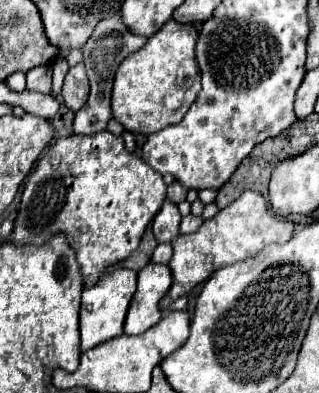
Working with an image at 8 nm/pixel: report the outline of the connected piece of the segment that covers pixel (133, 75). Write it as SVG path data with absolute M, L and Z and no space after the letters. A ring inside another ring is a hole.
M170 19L160 31L156 31L156 35L152 35L148 39L148 43L144 47L140 47L138 51L134 51L132 55L128 55L114 77L114 89L112 89L112 117L130 133L142 133L142 135L150 135L160 131L166 125L178 123L184 113L190 109L190 105L194 103L198 91L200 91L200 71L198 71L198 63L196 63L196 55L194 55L194 45L196 45L196 37L198 31L194 25L186 23L176 23L174 19Z

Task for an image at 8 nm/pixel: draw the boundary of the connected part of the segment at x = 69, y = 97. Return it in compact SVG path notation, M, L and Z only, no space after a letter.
M78 63L74 67L70 67L70 71L66 73L64 85L62 85L62 103L72 109L78 111L82 109L82 105L88 99L88 77L86 77L86 69L84 63Z

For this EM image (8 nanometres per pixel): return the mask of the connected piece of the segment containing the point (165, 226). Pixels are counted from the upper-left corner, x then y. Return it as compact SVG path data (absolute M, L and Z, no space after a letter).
M166 201L156 215L152 223L152 231L158 243L170 243L178 235L178 225L180 225L180 213L178 207L170 201Z

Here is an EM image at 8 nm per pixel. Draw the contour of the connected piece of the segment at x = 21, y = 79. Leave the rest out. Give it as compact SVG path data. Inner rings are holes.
M22 72L12 73L8 79L6 79L6 85L12 89L12 91L24 91L26 89L26 74Z

